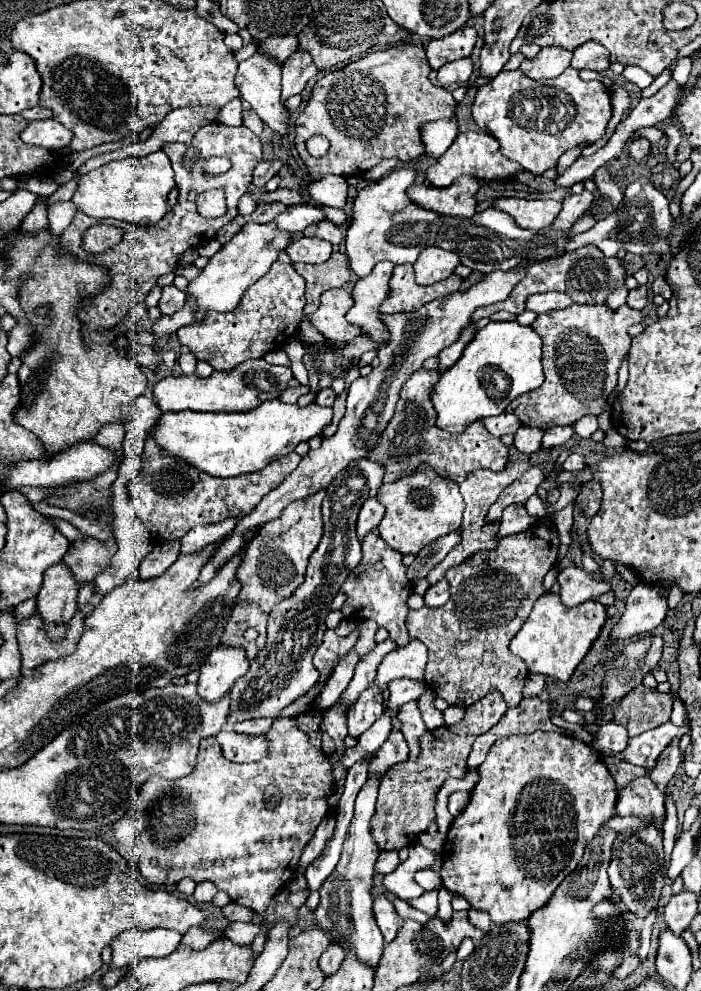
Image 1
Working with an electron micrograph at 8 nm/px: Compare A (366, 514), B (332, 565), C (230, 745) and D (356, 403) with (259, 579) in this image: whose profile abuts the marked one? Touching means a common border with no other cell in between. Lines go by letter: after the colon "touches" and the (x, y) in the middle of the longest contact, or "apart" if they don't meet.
A: apart
B: touches (310, 555)
C: apart
D: touches (291, 502)

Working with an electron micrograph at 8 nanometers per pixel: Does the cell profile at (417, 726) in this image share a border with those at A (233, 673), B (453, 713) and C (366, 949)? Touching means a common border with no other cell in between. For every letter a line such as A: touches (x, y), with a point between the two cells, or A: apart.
A: apart
B: apart
C: touches (406, 743)

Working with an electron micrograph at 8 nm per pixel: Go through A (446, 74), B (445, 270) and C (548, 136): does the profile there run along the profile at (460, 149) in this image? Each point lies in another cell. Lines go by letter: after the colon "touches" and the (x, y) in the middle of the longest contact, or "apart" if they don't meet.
A: apart
B: apart
C: touches (500, 148)

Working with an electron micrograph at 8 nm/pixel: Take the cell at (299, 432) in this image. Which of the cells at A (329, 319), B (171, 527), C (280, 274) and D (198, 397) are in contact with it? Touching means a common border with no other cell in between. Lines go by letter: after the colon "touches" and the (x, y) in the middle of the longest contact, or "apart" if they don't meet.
A: apart
B: touches (207, 472)
C: apart
D: touches (220, 412)

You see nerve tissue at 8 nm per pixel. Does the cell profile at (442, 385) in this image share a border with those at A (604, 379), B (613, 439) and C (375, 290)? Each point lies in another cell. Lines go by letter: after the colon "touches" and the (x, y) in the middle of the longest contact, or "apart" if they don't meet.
A: touches (541, 365)
B: apart
C: apart

